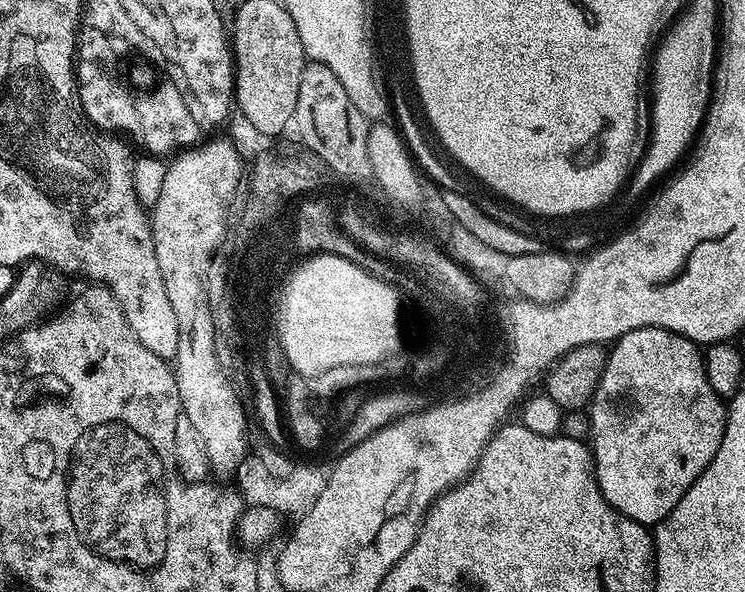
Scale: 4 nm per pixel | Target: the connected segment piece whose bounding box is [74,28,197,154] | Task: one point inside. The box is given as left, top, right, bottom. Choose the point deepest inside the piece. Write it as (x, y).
(113, 94)

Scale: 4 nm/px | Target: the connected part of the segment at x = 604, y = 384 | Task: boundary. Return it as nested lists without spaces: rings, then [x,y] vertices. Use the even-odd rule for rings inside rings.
[[[639,328],[620,337],[611,345],[608,361],[602,370],[602,378],[594,390],[587,413],[590,425],[592,463],[596,469],[596,481],[606,502],[610,502],[612,508],[618,509],[621,514],[628,516],[634,522],[645,526],[655,526],[668,517],[670,510],[674,510],[674,506],[678,506],[678,502],[682,502],[686,490],[690,490],[690,486],[696,483],[697,478],[706,470],[706,466],[714,458],[714,454],[718,454],[718,446],[724,437],[726,404],[722,397],[714,394],[714,390],[706,378],[704,353],[701,345],[665,328]]]

